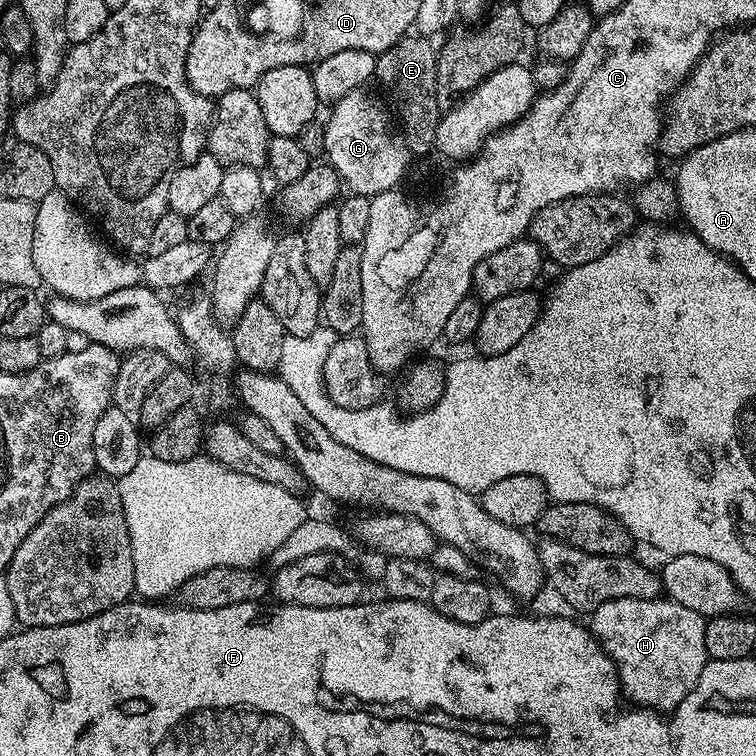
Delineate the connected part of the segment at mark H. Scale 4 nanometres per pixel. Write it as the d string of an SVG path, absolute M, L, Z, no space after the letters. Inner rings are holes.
M614 598L599 604L590 620L592 635L616 663L618 687L629 705L651 708L661 714L675 712L686 694L696 688L702 670L708 665L708 620L674 600Z

